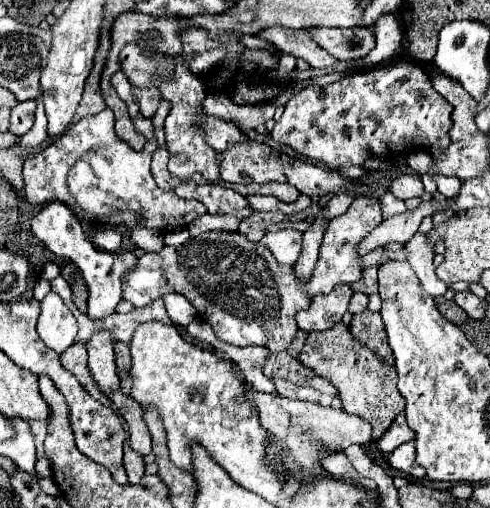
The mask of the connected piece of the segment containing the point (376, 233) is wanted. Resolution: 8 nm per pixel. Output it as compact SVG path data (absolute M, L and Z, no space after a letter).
M423 202L419 208L415 210L407 210L405 214L399 214L397 220L385 220L381 222L381 226L377 226L375 230L371 230L365 240L363 240L363 246L365 246L365 254L383 246L383 244L389 244L389 242L399 242L399 244L405 244L413 238L413 234L417 232L421 220L425 216L431 216L433 212L437 210L443 210L449 202Z

